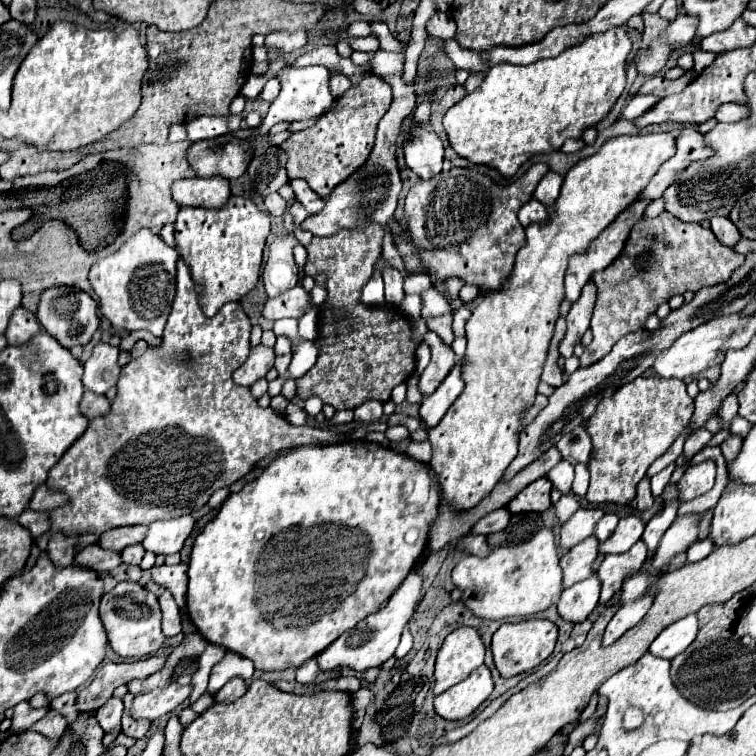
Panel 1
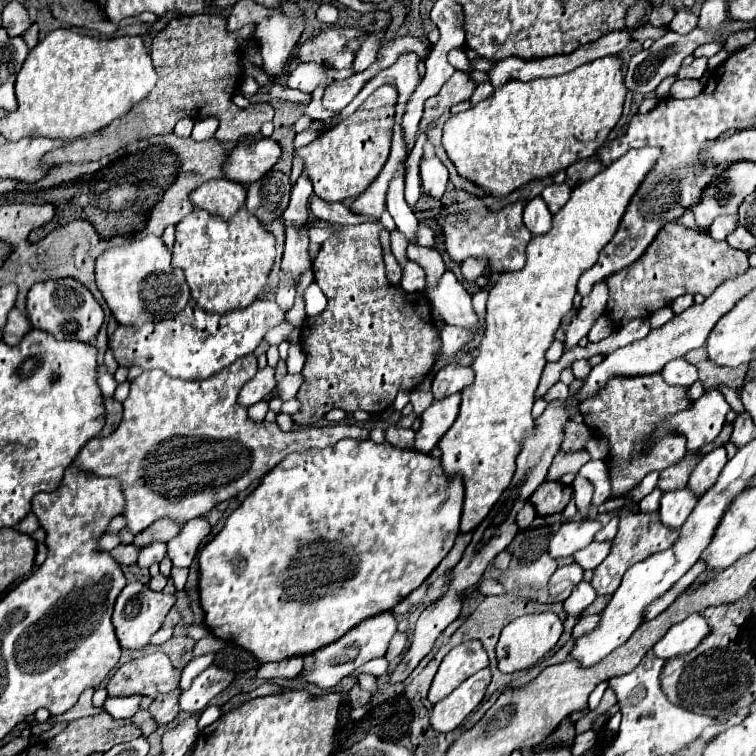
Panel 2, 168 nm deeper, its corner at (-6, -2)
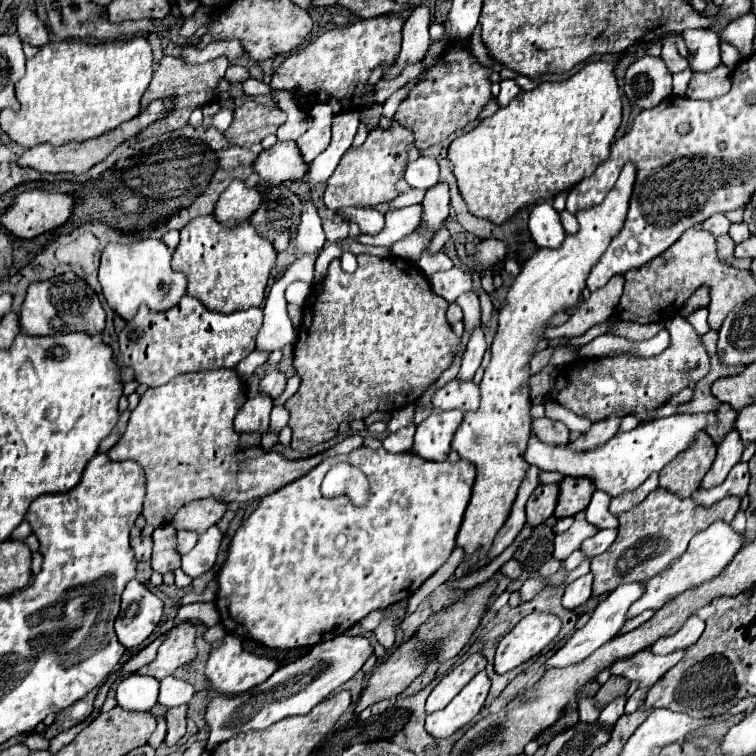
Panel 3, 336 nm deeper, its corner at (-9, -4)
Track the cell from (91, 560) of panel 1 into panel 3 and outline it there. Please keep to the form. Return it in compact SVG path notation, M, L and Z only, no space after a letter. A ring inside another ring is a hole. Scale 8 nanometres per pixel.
M136 537L130 541L132 551L136 553L138 561L148 561L152 555L152 539L150 537Z

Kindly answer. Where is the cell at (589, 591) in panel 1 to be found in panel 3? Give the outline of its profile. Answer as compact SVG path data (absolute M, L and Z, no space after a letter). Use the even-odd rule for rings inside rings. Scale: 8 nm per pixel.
M588 573L566 587L564 597L562 597L562 605L566 609L576 609L582 603L586 603L590 599L590 595L592 595L592 575Z

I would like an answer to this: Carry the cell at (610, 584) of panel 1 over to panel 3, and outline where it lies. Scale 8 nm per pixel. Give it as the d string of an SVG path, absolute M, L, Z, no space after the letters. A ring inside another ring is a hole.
M656 489L640 505L618 515L620 525L618 525L616 541L608 547L608 551L592 559L590 569L594 575L594 589L592 589L594 595L610 593L622 583L646 581L650 577L660 575L664 569L668 569L668 565L674 559L678 559L686 551L690 539L706 529L706 519L708 525L712 525L718 519L732 521L738 509L740 509L740 499L728 497L722 499L720 503L714 503L708 511L696 511L696 507L692 507L690 497L680 499L668 491Z

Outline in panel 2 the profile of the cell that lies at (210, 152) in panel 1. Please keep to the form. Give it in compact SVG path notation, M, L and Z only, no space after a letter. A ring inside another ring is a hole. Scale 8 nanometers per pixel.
M259 139L249 145L237 145L227 161L225 175L241 185L249 185L269 173L281 161L283 149L273 139Z

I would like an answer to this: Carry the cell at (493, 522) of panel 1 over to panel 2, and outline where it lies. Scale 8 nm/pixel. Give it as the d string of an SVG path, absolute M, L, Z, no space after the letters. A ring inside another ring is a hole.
M527 501L527 503L523 505L523 509L517 513L517 525L519 525L519 527L529 527L535 517L537 517L537 511L533 509L533 503Z

